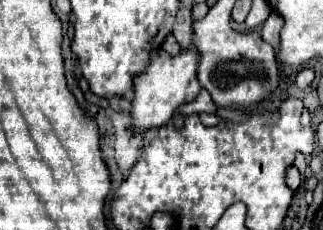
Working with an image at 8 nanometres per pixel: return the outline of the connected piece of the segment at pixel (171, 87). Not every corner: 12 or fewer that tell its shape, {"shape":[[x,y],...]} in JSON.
{"shape":[[158,48],[134,80],[132,130],[200,94],[198,50]]}

